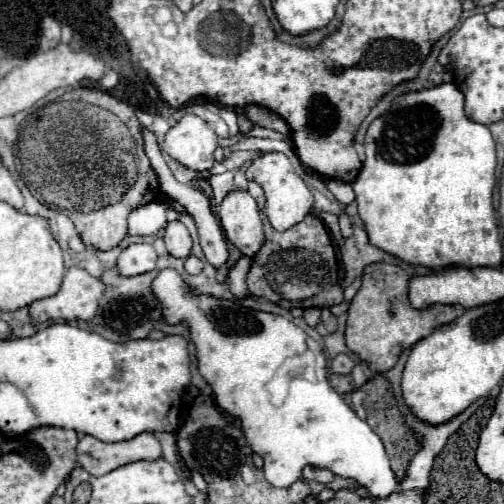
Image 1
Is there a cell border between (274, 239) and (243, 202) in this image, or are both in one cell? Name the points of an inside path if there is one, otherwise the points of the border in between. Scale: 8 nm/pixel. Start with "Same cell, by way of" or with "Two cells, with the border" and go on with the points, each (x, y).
Two cells, with the border (245, 191), (248, 191), (257, 202), (265, 234), (264, 245), (252, 259)

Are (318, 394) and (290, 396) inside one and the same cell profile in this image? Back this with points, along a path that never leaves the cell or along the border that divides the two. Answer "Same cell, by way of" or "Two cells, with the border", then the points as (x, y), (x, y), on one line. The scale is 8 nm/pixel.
Same cell, by way of (304, 392)

